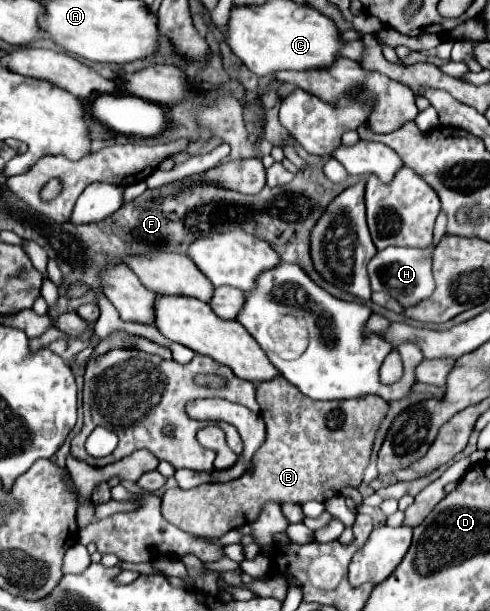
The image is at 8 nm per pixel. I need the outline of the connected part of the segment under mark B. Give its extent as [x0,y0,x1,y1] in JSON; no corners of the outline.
[161,376,387,538]

